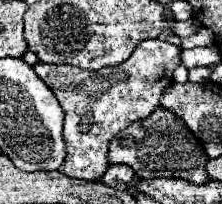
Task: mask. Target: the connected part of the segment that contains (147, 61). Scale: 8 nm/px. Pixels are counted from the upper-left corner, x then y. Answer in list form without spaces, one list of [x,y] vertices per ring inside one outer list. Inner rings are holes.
[[[143,41],[133,55],[115,67],[103,67],[99,71],[77,69],[71,65],[35,63],[33,71],[45,81],[57,95],[63,111],[63,139],[67,145],[67,157],[59,171],[73,179],[97,181],[107,171],[109,141],[133,121],[139,121],[159,105],[163,87],[171,85],[173,69],[179,65],[179,49],[167,41]]]

